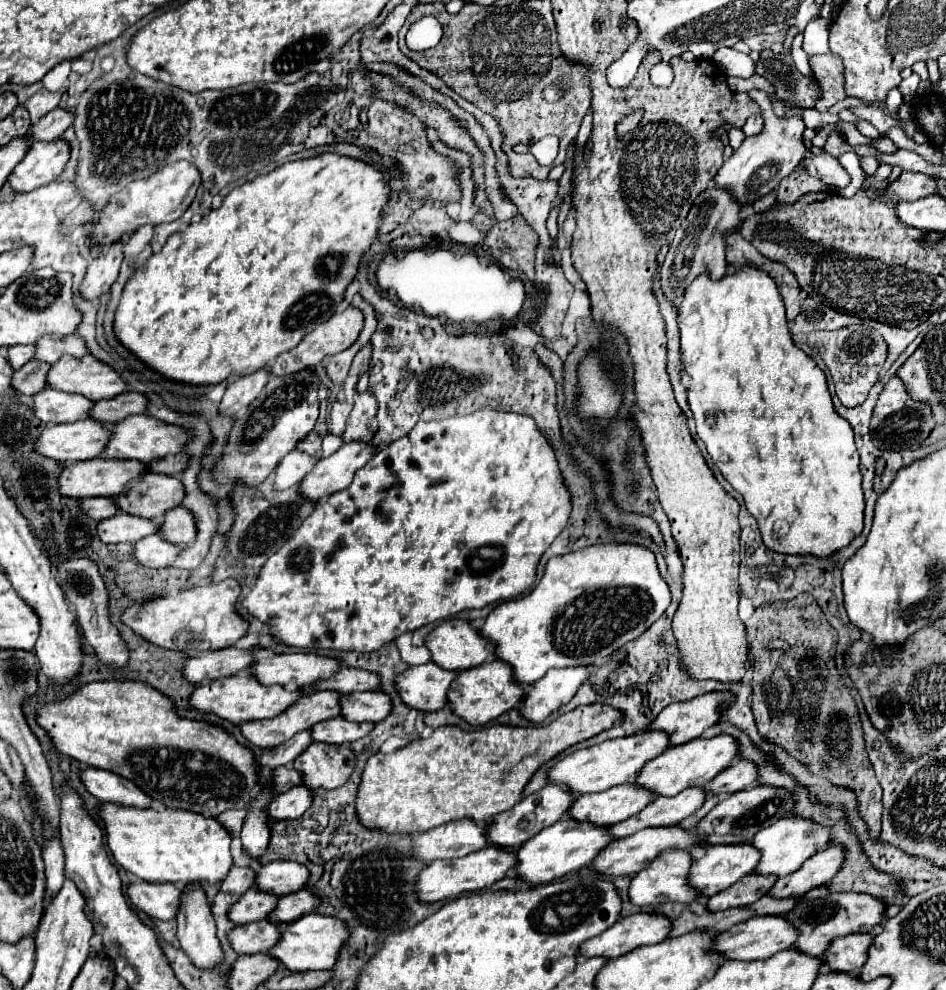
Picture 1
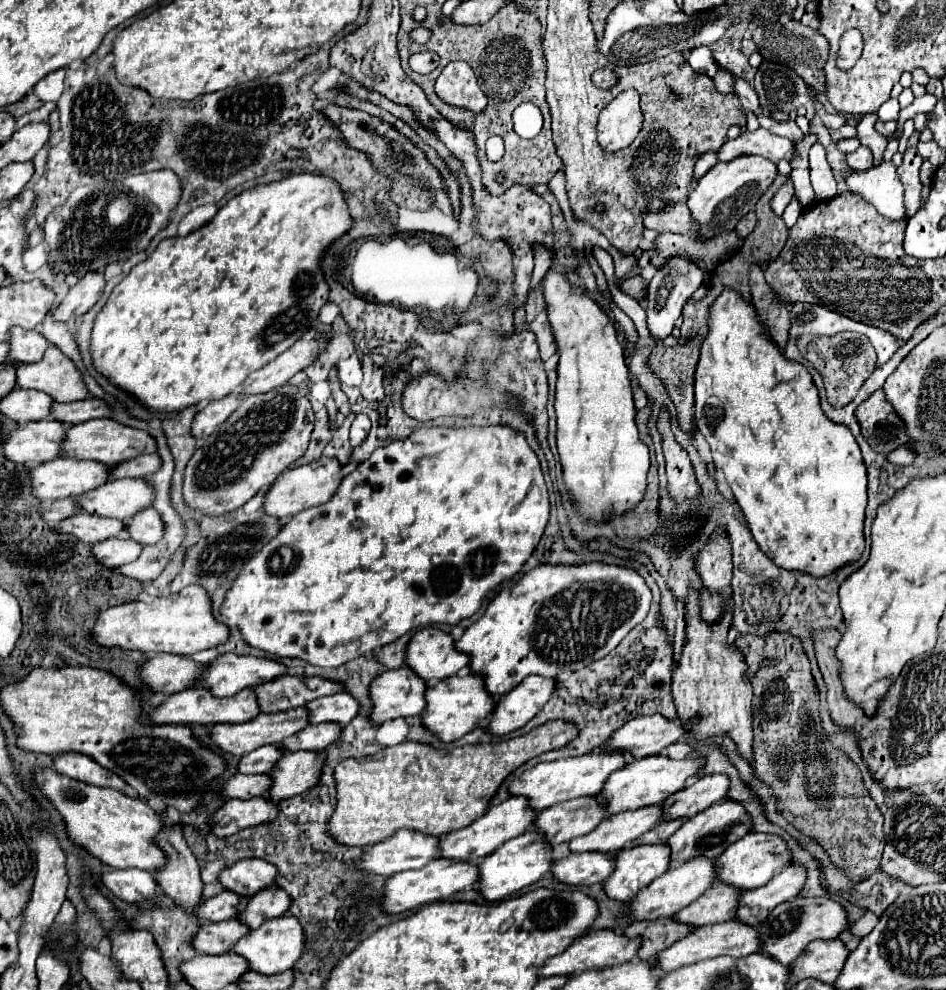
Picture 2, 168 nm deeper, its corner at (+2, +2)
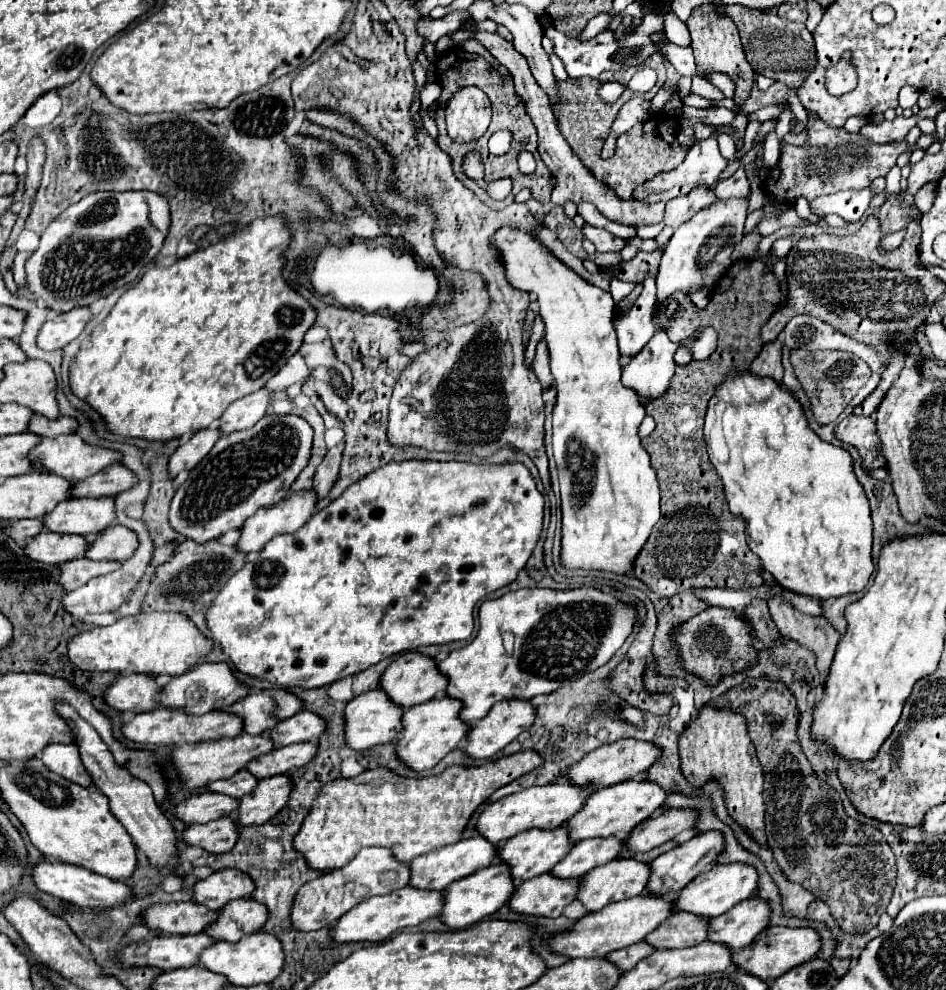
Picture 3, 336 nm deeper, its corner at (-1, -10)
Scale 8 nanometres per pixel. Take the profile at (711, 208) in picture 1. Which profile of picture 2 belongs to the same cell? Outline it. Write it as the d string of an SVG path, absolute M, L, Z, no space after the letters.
M681 255L669 257L665 261L665 265L657 269L657 273L653 275L653 279L649 281L649 287L647 287L647 297L649 297L647 299L647 323L649 323L649 331L655 337L671 335L685 301L691 297L691 293L695 293L705 283L707 277L709 277L707 269L701 269L697 261L693 261L689 257L681 257Z

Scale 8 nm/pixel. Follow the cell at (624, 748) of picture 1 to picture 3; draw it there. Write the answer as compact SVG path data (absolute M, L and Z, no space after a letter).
M558 781L552 785L524 789L520 793L500 799L492 805L486 805L474 827L492 845L498 845L498 843L506 841L508 837L528 831L528 829L548 829L550 831L550 829L560 827L572 813L576 813L576 809L580 809L580 805L586 801L586 797L590 793L592 793L592 789L576 789L576 785L568 785L568 781Z

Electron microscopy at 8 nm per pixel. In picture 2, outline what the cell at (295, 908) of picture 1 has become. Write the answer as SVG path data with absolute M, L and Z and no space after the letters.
M269 887L263 889L263 893L255 893L253 897L249 897L249 905L239 919L251 929L259 929L263 921L285 915L289 911L289 905L291 905L291 897L287 897L285 891Z

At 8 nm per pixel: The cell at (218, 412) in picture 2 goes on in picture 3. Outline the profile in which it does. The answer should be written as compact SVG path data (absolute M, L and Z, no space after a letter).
M210 427L204 433L194 433L186 443L182 443L168 461L168 475L174 479L180 471L192 471L204 455L210 453L214 443L218 441L218 429Z

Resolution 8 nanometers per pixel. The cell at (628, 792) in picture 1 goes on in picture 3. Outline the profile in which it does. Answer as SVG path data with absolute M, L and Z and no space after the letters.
M564 825L556 827L552 831L530 829L530 831L524 831L524 833L510 837L506 843L502 843L498 853L496 853L496 859L510 867L510 877L514 881L526 881L526 879L532 879L536 875L548 873L572 849L572 845L574 843L568 841L568 833L566 833Z

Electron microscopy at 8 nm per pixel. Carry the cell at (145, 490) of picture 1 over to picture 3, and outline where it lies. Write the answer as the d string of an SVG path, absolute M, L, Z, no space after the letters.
M112 497L98 499L64 499L50 513L42 517L44 529L52 533L68 533L94 537L114 523L114 501Z

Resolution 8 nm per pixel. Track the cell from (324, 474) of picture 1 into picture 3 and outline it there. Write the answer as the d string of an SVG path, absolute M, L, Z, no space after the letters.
M300 491L268 509L258 509L242 525L236 549L244 555L260 551L272 537L298 531L314 513L316 497L312 491Z

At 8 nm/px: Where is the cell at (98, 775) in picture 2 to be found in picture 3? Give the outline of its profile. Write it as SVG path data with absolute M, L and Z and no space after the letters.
M52 743L48 747L42 749L40 753L40 759L44 761L44 765L58 773L60 777L72 781L72 783L78 783L82 787L94 787L92 785L92 779L88 777L82 761L80 761L80 755L78 755L78 749L74 745L64 745L64 743Z

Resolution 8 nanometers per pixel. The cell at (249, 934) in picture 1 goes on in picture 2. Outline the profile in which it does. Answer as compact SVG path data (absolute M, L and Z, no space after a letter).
M229 919L221 923L205 923L193 939L197 951L207 955L229 953L235 943L249 933L249 927L239 919Z

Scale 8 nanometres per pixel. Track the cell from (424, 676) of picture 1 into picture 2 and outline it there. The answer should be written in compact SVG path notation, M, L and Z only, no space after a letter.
M409 667L383 671L371 685L373 723L415 717L425 711L427 683Z

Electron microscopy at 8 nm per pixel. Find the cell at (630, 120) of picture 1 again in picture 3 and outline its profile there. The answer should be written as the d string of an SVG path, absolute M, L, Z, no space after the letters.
M632 97L630 101L626 101L626 103L622 105L622 109L620 109L620 113L618 113L614 125L612 125L612 131L610 131L610 135L608 135L606 143L604 143L602 159L608 159L608 157L614 155L616 139L618 139L624 131L628 131L628 129L632 129L636 123L644 121L644 107L652 107L652 105L650 105L650 101L646 101L646 99L642 99L642 97Z

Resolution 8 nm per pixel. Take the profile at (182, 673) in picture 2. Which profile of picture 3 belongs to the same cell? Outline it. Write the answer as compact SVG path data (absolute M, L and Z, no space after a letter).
M136 673L118 677L110 683L104 693L106 705L116 711L130 711L130 713L144 713L156 709L156 693L160 693L160 685L154 683L154 677Z

